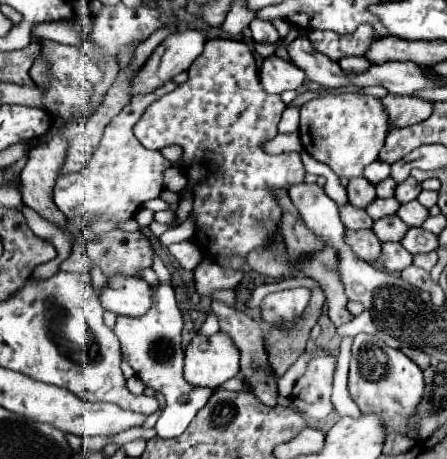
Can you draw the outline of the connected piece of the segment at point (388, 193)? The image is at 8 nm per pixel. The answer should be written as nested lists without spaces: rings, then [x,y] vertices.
[[[386,178],[386,180],[382,180],[382,184],[376,186],[376,192],[380,198],[392,198],[394,190],[396,190],[396,182],[392,178]]]

